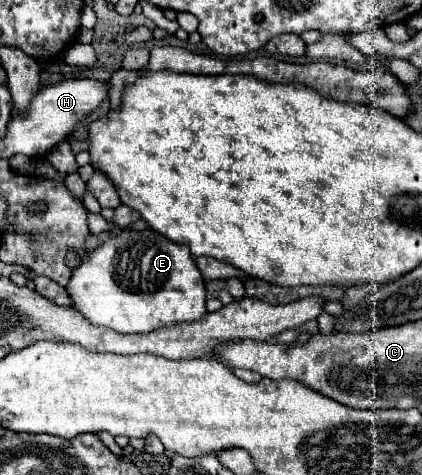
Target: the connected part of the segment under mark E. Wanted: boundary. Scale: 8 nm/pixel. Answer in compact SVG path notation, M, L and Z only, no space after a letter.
M125 228L111 236L73 270L67 296L89 322L123 334L149 332L167 324L193 322L205 314L205 280L201 278L189 246L177 246L163 234Z

